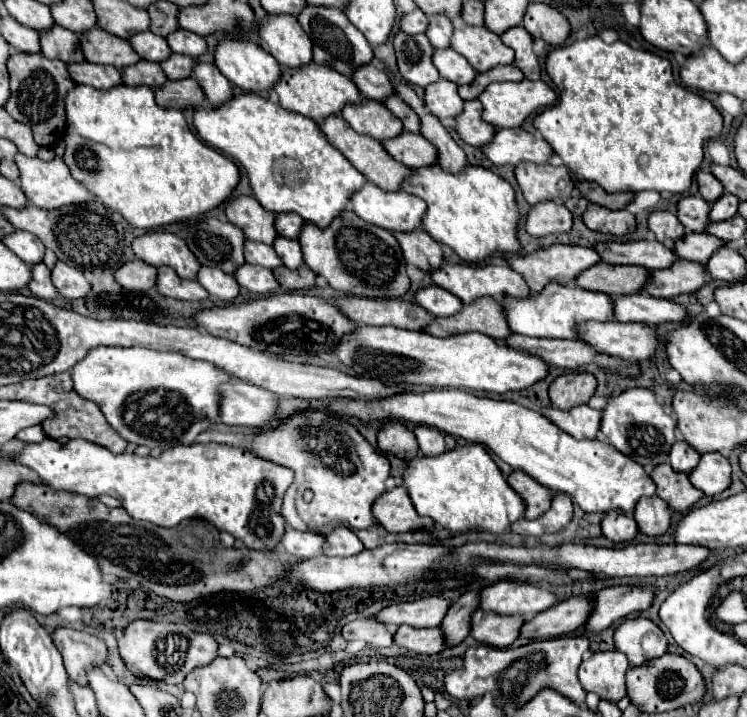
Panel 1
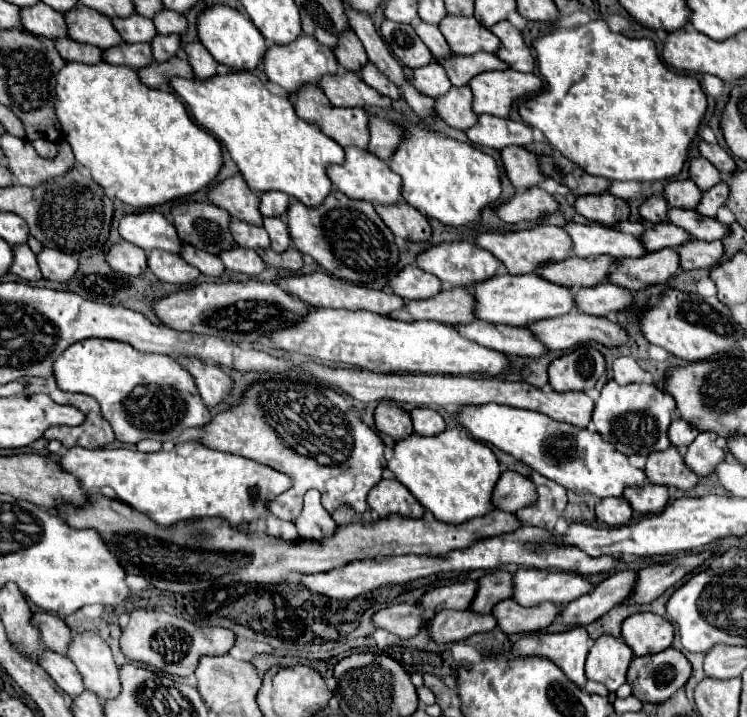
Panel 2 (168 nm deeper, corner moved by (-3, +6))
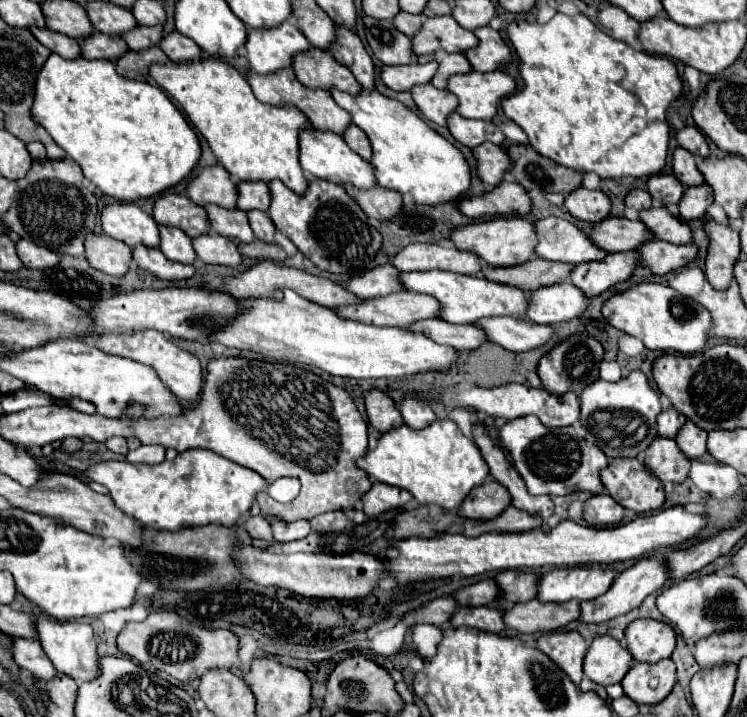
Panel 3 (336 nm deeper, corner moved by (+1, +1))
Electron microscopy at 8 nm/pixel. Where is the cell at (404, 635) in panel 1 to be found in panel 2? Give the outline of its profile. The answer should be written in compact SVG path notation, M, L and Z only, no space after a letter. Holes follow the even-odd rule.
M441 610L427 624L431 638L439 644L459 642L477 632L489 632L497 626L493 614L477 614L473 610Z

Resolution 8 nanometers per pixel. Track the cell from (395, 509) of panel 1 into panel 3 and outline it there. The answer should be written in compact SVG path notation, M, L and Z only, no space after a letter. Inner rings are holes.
M373 483L373 487L361 497L363 511L369 519L379 517L393 509L405 507L411 499L413 499L413 495L409 495L409 491L387 485L387 483Z

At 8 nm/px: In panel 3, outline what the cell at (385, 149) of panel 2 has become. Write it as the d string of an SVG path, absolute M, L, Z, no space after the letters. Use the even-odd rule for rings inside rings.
M351 125L351 127L345 131L343 139L345 139L345 143L347 143L357 155L361 155L365 161L371 161L373 149L371 149L371 143L369 143L365 131L357 129L357 125Z

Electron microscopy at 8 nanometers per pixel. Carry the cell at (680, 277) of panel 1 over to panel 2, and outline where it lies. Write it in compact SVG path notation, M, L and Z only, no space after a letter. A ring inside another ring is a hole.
M673 248L647 252L639 258L621 258L615 262L615 270L609 274L609 282L627 290L643 290L645 286L663 284L679 268L679 254Z

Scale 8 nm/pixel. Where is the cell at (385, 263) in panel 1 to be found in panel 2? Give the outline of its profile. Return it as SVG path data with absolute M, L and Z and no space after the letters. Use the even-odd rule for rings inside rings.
M331 190L329 198L325 198L325 202L317 208L305 208L301 202L291 200L287 210L287 226L293 246L299 252L309 254L331 276L347 282L367 284L375 278L385 278L393 272L399 260L393 234L379 218L373 204L351 200L339 190Z

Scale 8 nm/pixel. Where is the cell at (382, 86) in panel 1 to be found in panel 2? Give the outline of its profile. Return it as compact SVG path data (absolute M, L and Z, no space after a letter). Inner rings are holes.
M345 30L345 34L341 34L341 38L337 40L337 46L333 48L333 54L335 54L339 66L345 70L359 72L361 66L367 64L367 54L365 54L359 38L351 30Z

